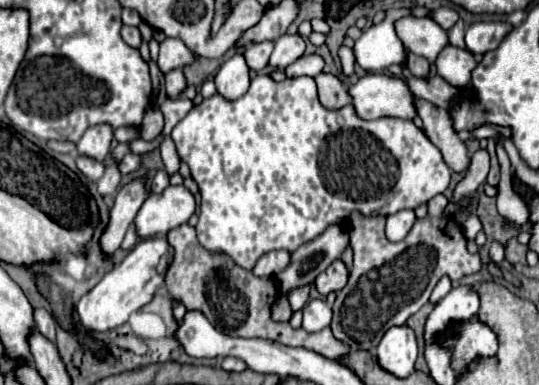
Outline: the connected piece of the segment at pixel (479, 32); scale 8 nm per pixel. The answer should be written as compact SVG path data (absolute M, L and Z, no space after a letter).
M476 22L466 30L466 46L474 54L496 50L500 42L512 32L508 22Z

